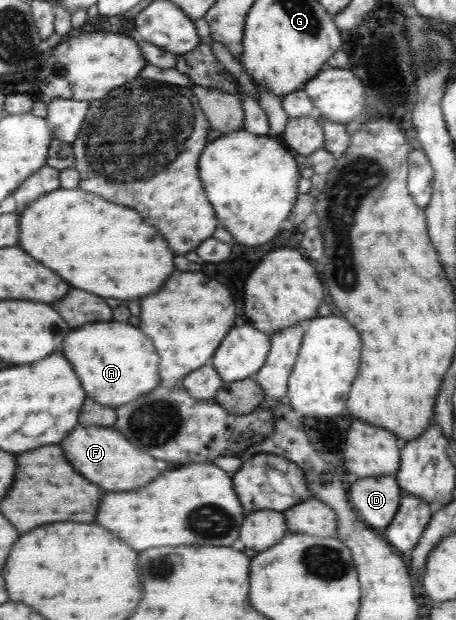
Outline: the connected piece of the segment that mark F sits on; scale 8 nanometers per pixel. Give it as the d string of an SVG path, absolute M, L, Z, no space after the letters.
M77 425L67 439L61 441L67 461L91 483L109 491L133 491L137 487L149 485L161 471L155 467L155 459L139 449L135 449L121 433L109 427L83 427Z

